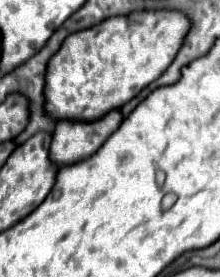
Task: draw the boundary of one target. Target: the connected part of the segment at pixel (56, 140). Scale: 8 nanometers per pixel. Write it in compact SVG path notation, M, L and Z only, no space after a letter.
M111 111L99 121L79 123L79 121L59 121L49 149L49 159L57 169L63 169L71 163L79 163L91 157L105 139L121 125L121 111Z

